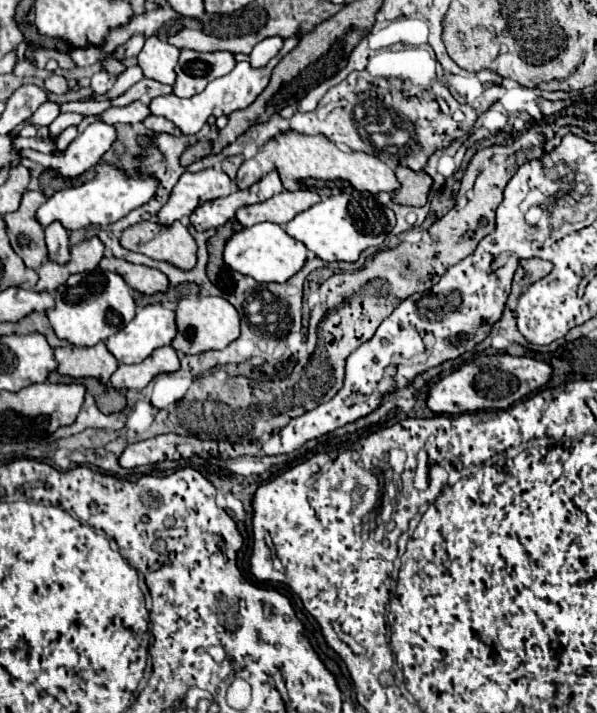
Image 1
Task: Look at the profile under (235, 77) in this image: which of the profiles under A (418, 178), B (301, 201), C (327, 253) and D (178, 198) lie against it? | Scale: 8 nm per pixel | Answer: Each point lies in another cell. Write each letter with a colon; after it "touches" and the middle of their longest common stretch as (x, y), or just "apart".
A: apart
B: apart
C: apart
D: apart

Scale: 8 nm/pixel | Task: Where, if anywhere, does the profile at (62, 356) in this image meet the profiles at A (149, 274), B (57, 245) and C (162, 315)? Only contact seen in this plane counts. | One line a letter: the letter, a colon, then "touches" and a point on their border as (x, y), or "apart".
A: apart
B: apart
C: touches (111, 353)

